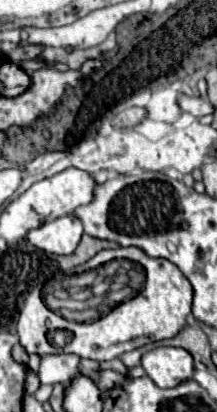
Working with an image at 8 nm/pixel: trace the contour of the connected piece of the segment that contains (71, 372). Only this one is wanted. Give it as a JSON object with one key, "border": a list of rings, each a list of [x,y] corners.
{"border":[[[56,355],[56,357],[42,357],[40,361],[40,381],[46,385],[68,383],[80,373],[80,357],[76,355]]]}

